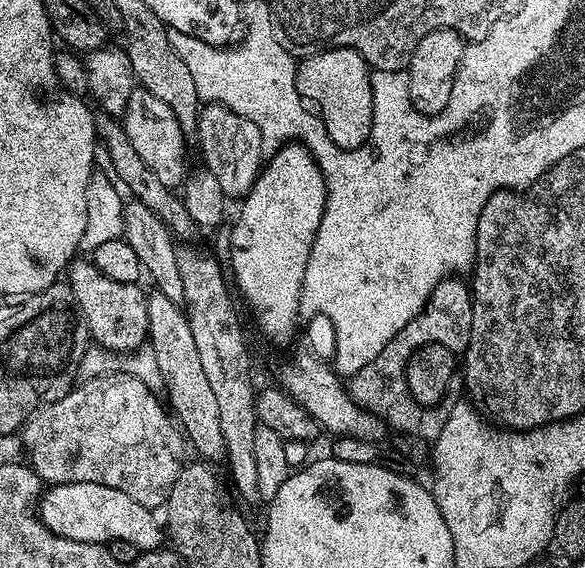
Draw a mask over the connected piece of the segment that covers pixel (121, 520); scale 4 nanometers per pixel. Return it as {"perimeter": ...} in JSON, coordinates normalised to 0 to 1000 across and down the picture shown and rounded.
{"perimeter":[[[121,849],[85,856],[67,882],[70,915],[94,940],[144,956],[219,952],[238,970],[274,968],[285,949],[280,923],[256,893],[238,887],[222,870],[169,849]]]}

